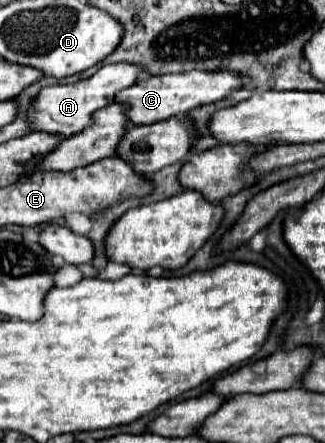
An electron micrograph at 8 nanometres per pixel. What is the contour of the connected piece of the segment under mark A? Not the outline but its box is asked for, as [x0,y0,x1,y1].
[29,63,145,137]

